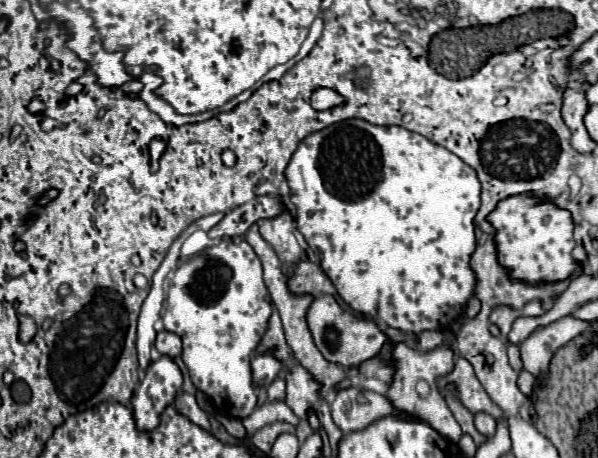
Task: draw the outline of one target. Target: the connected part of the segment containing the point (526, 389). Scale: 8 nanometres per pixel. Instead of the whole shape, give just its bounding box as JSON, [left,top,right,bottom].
[518,369,536,397]

